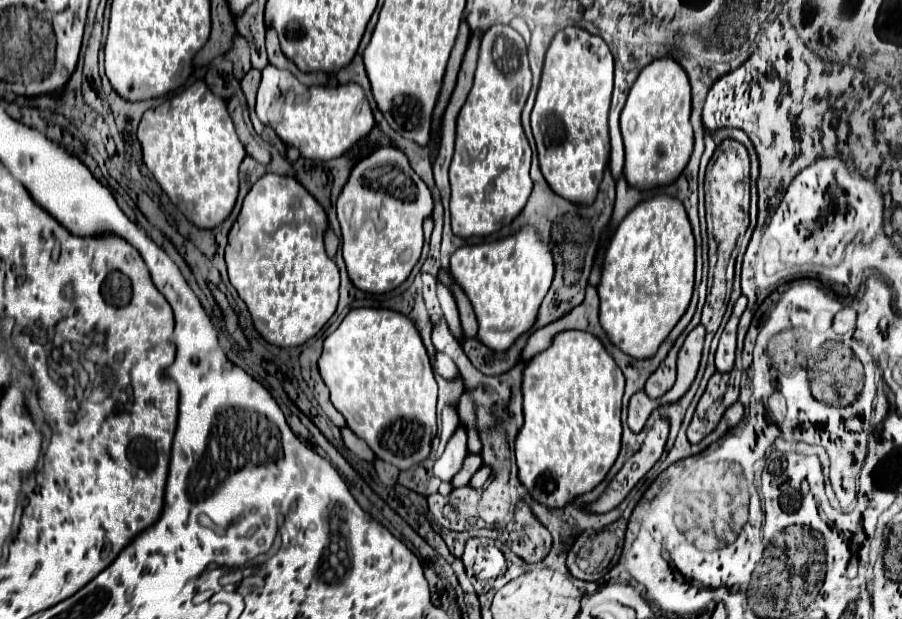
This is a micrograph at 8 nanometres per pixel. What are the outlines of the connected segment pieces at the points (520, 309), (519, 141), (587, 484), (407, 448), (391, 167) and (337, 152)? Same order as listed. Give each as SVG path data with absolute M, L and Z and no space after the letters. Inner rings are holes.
M531 227L519 233L481 245L463 245L451 255L451 273L469 295L479 331L477 339L493 351L507 351L535 321L537 311L553 281L553 255L547 243L539 241Z
M495 25L481 37L475 81L469 97L457 117L455 153L449 167L451 181L451 227L457 237L485 237L509 225L525 207L533 181L529 177L531 147L521 127L521 109L531 89L531 69L527 61L527 45L523 37L509 25Z
M563 331L551 347L535 355L523 373L525 423L515 437L519 483L531 499L547 509L563 509L579 495L593 491L613 467L621 449L621 397L625 377L597 337L585 331Z
M369 307L349 311L343 323L325 339L323 353L319 357L319 371L331 391L331 403L345 417L347 427L365 439L379 459L403 471L429 457L431 441L437 435L437 381L433 377L425 345L415 329L415 323L407 315L391 309Z
M381 147L361 159L337 199L337 217L343 231L343 259L355 287L369 293L387 293L399 287L419 261L423 247L421 225L431 211L431 193L411 169L403 151Z
M267 65L257 91L257 117L269 125L289 147L297 147L301 157L329 161L347 153L373 125L373 113L361 85L347 83L337 87L307 87L291 71Z

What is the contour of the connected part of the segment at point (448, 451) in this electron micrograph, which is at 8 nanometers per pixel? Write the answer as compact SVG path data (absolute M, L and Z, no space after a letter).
M459 425L459 429L449 439L443 455L435 461L435 477L441 481L451 481L455 473L459 473L463 459L469 455L467 451L467 429Z

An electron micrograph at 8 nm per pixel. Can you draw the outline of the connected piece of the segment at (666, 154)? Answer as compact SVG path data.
M655 59L653 63L649 63L637 77L637 81L633 83L631 91L627 93L627 101L625 107L621 109L621 117L619 117L619 127L621 127L621 135L625 141L625 169L623 169L623 177L625 181L637 189L637 191L647 191L659 185L671 185L681 171L685 169L691 151L693 151L693 127L689 121L691 115L691 85L687 79L687 73L683 71L683 67L673 61L673 59Z

